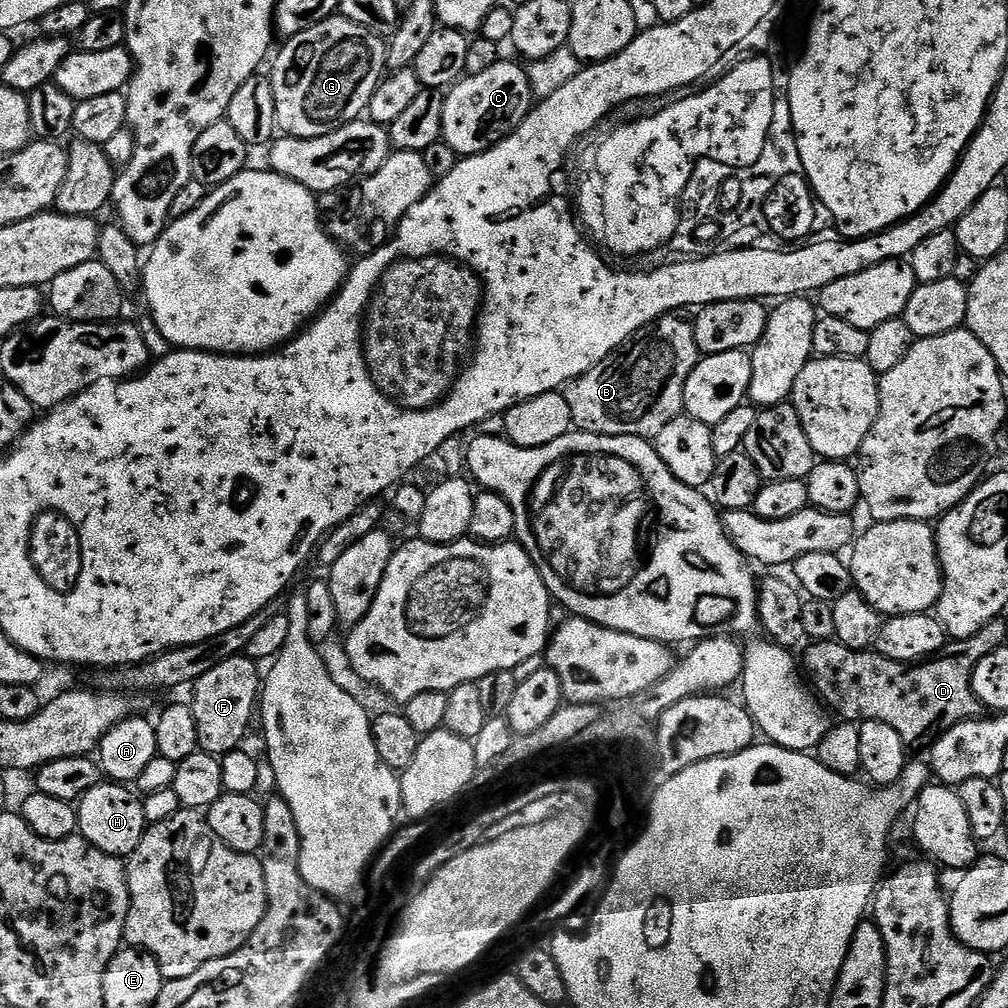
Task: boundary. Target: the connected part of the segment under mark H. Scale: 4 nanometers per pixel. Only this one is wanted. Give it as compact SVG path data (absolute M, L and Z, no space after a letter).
M101 782L80 797L76 808L76 823L79 835L95 848L121 858L131 856L149 827L144 816L143 799L131 787L120 782Z

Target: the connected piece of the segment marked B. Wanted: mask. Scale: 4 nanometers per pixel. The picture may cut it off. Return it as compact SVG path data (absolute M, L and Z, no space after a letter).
M669 314L659 316L653 324L637 332L623 348L613 352L598 366L586 374L571 380L563 389L566 402L570 402L572 423L581 432L593 432L599 436L642 436L654 438L674 418L684 412L686 378L702 358L700 347L696 344L693 321L683 320L683 315Z

